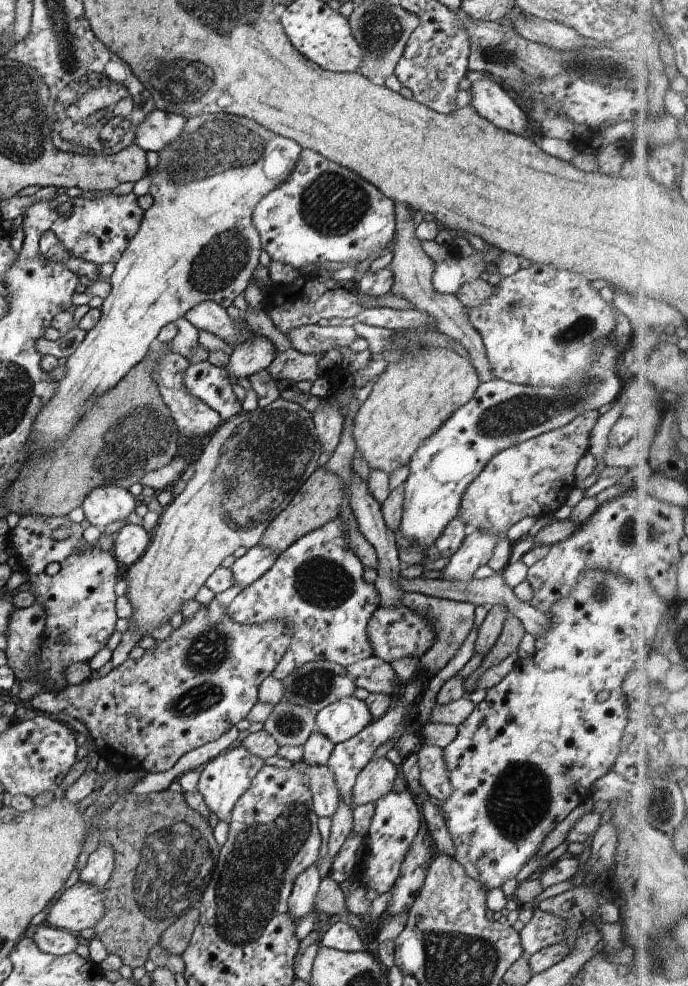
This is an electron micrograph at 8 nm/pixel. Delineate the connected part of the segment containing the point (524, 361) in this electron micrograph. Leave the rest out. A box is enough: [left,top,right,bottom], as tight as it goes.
[465,263,625,387]

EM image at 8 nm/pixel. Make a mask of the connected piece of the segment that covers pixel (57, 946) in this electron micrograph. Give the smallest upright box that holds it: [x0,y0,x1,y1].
[25,922,82,955]

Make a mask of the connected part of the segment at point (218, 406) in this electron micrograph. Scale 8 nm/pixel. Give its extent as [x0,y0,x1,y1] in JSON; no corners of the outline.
[182,361,242,421]

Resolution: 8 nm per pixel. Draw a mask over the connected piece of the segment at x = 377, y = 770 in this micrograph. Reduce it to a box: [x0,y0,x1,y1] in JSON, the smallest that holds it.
[352,756,400,805]

